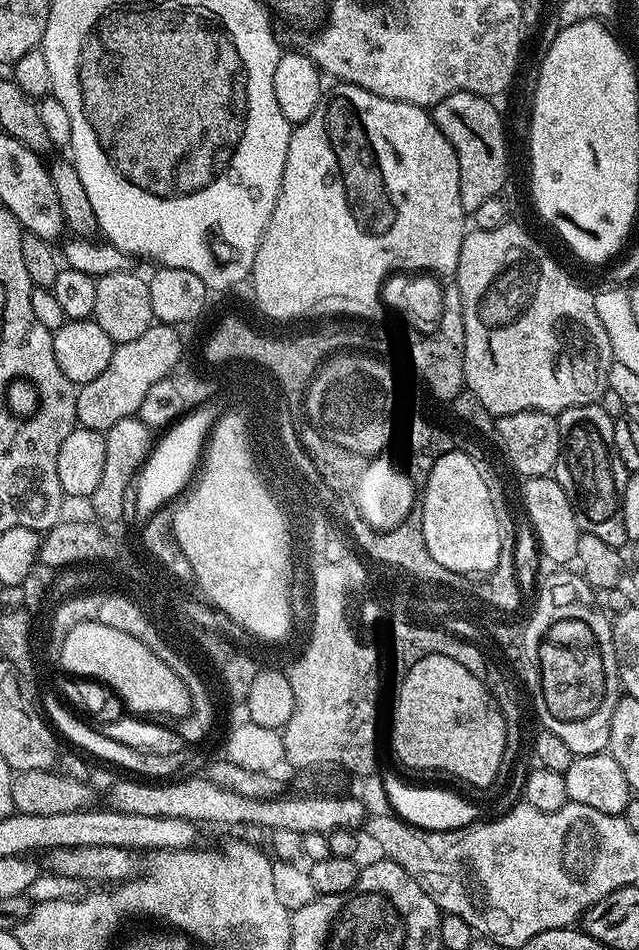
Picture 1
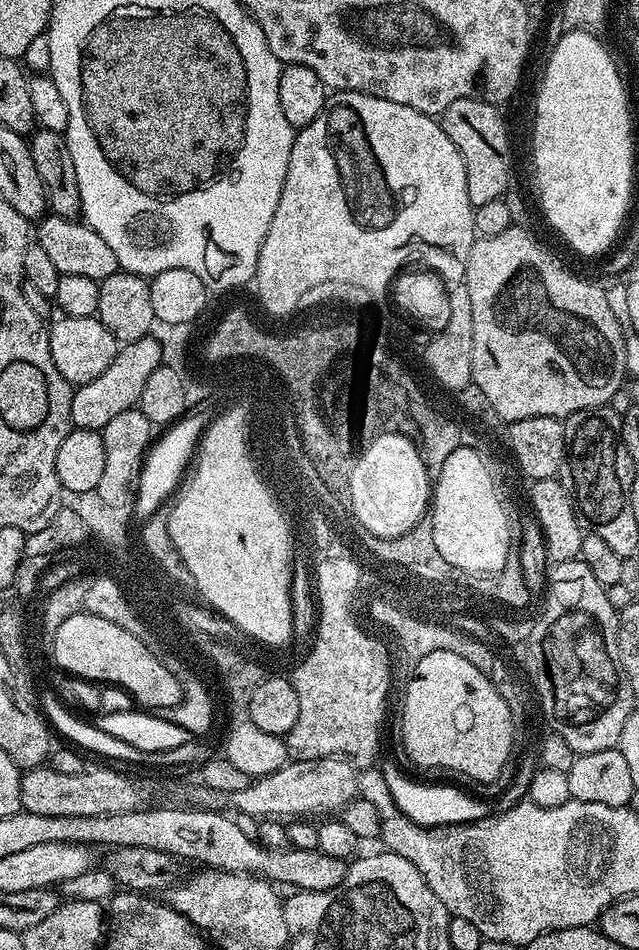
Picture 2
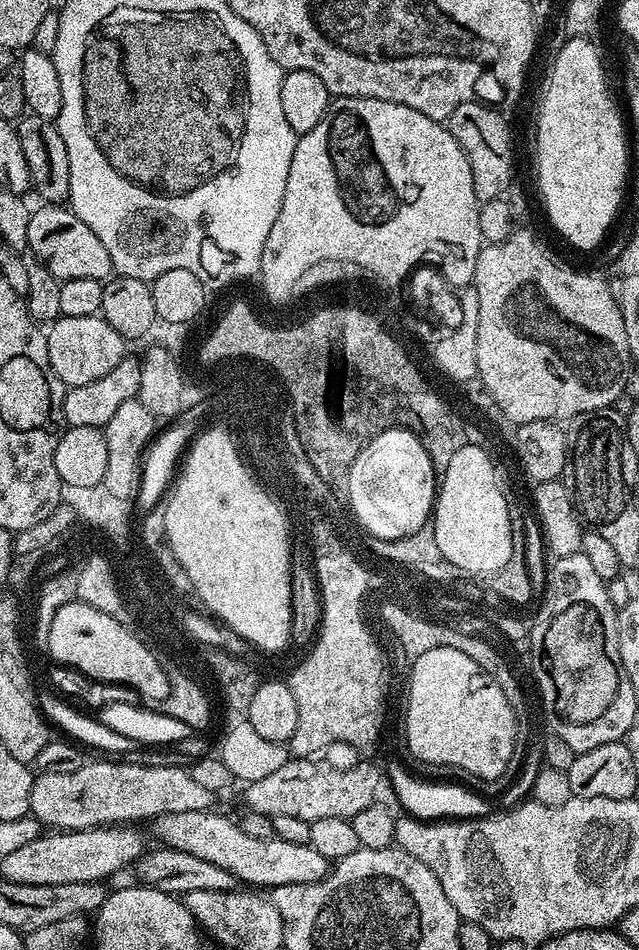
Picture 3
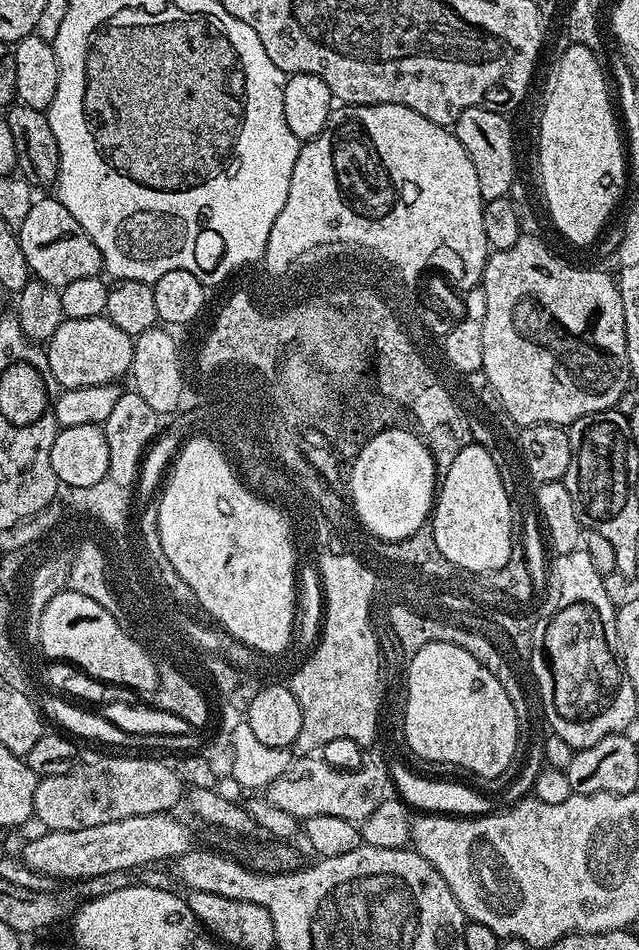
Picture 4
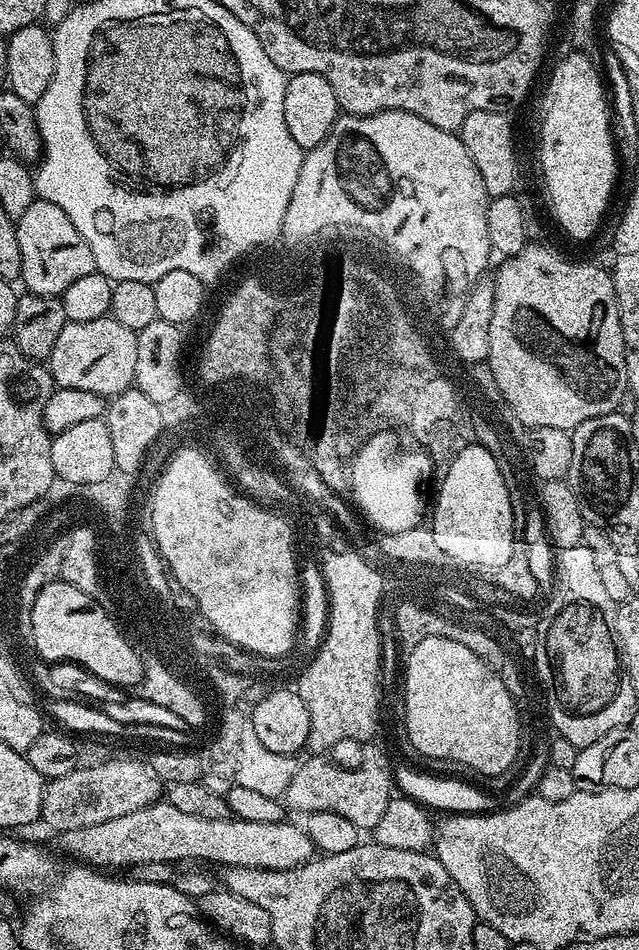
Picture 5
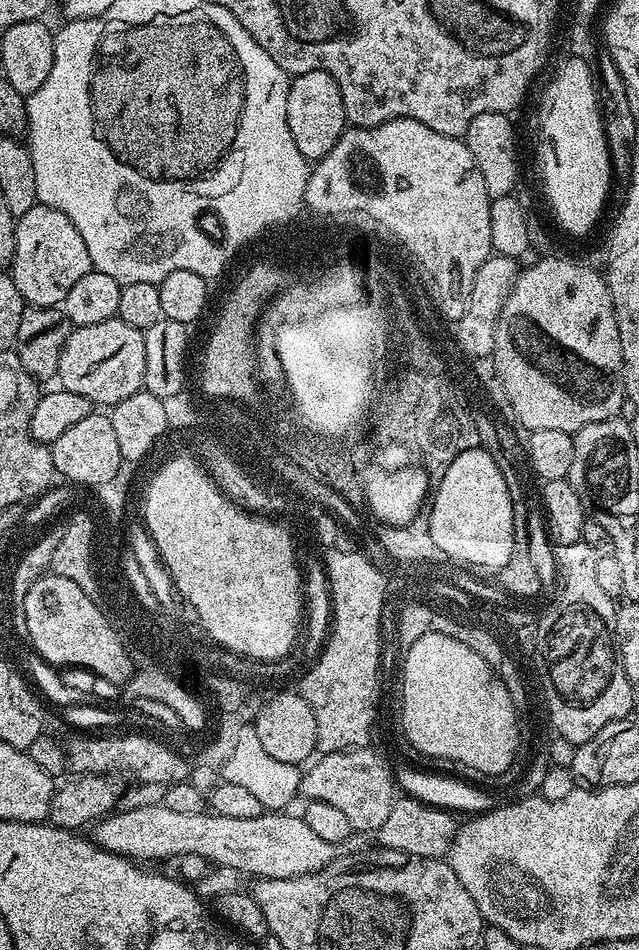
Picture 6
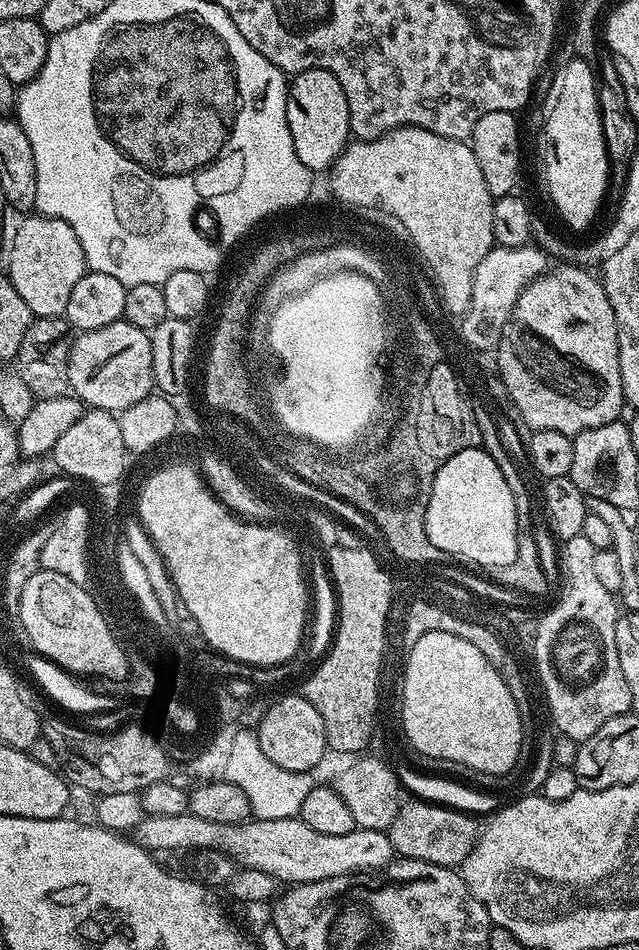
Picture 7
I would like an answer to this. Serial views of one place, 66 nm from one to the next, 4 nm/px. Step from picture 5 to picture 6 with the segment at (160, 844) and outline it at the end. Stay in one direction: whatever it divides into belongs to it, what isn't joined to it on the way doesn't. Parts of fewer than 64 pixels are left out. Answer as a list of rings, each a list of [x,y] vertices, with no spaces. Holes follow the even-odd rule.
[[[162,802],[144,804],[141,808],[128,808],[125,812],[113,811],[95,825],[94,839],[99,848],[119,856],[127,856],[133,862],[144,860],[168,860],[171,856],[197,856],[200,860],[222,868],[233,868],[243,872],[245,877],[259,878],[298,878],[302,874],[314,874],[335,860],[337,845],[318,838],[318,834],[306,826],[303,815],[287,816],[284,810],[265,810],[258,818],[222,818],[211,810],[198,814],[177,814]]]

